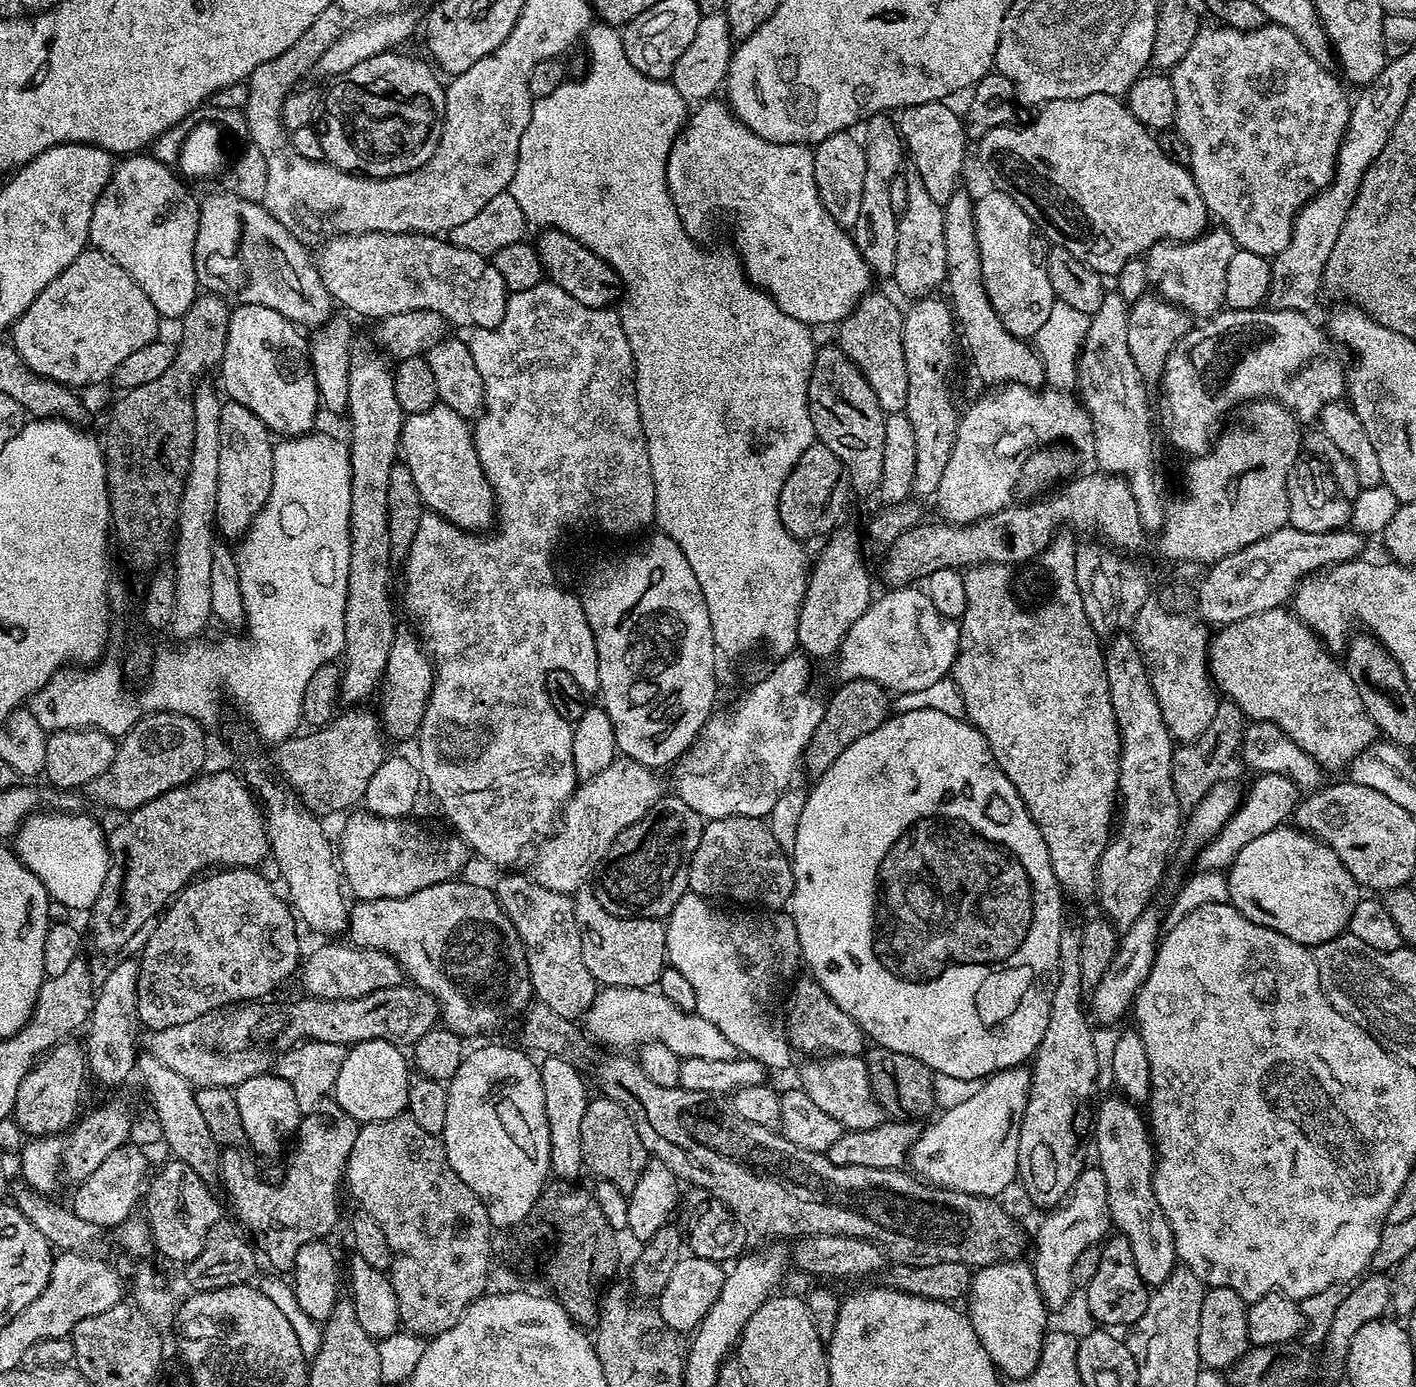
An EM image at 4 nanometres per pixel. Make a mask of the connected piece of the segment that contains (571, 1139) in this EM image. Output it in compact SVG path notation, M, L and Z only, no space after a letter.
M545 1055L543 1060L539 1070L542 1094L546 1098L546 1122L550 1128L550 1172L553 1177L572 1182L584 1168L582 1114L586 1114L590 1093L584 1086L579 1070L571 1064L571 1059L563 1055Z

